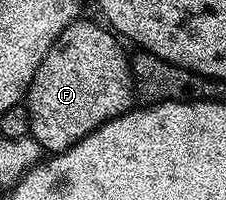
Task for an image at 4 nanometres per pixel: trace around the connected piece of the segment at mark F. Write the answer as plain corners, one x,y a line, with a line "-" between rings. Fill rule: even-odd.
85,21
63,28
59,40
43,56
43,64
39,64
27,91
31,137
50,155
62,154
104,122
126,114
135,102
131,58
125,55
126,47
100,21

